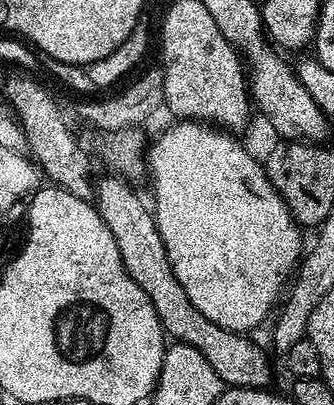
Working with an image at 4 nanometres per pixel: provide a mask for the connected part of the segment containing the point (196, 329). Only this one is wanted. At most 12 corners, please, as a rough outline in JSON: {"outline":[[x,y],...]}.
{"outline":[[117,175],[96,208],[162,332],[223,386],[265,389],[253,336],[204,319],[168,263],[151,206]]}

